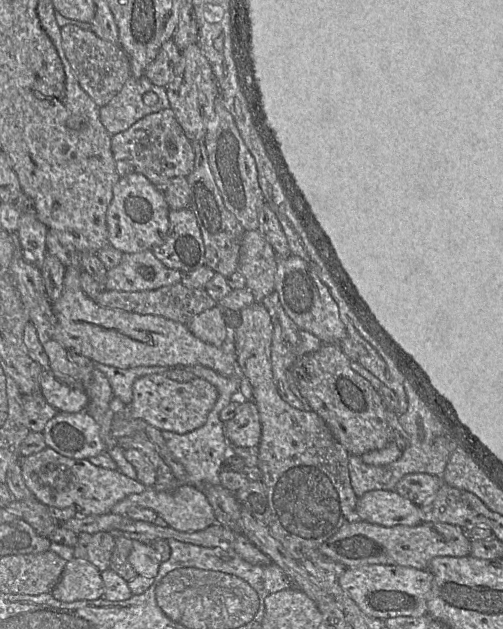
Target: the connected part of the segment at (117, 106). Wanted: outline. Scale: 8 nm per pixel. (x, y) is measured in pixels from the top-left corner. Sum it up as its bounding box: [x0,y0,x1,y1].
[100,75,170,136]

